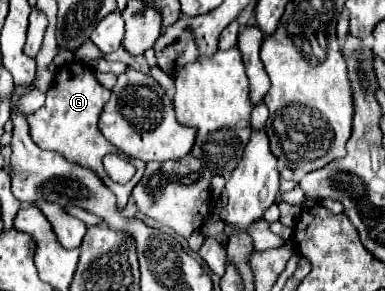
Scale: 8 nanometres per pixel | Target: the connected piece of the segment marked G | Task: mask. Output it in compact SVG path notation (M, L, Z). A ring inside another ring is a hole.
M74 61L74 63L68 63L64 65L58 73L56 73L56 83L54 87L46 93L46 103L32 115L28 115L28 125L30 125L30 135L32 135L32 141L40 147L40 149L52 149L56 153L60 153L62 157L66 157L68 161L72 163L78 163L82 167L88 167L92 171L96 171L96 175L106 181L106 185L116 193L118 197L118 207L122 209L134 189L134 185L140 181L140 177L144 175L144 163L142 161L136 161L134 167L136 167L136 175L126 183L126 185L120 185L120 183L114 183L104 167L102 167L102 157L106 153L114 153L116 147L100 133L98 129L98 117L106 105L106 101L110 99L110 91L104 89L94 73L90 71L90 67Z

